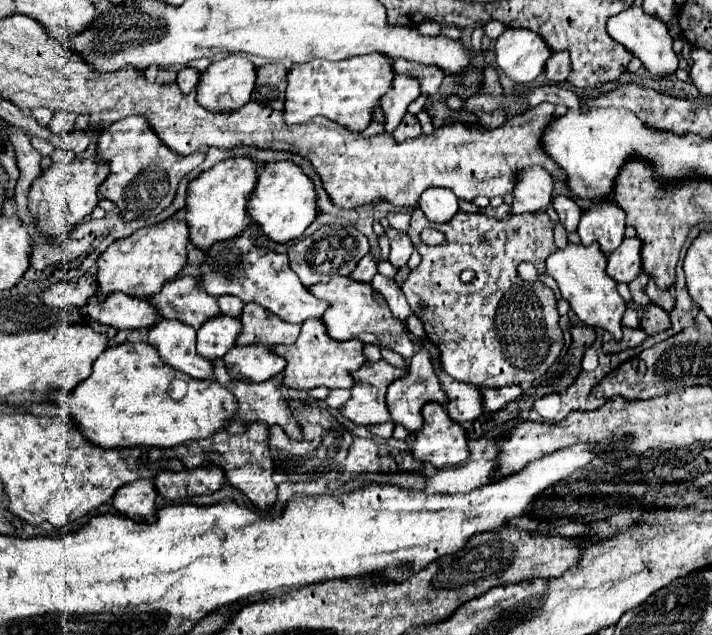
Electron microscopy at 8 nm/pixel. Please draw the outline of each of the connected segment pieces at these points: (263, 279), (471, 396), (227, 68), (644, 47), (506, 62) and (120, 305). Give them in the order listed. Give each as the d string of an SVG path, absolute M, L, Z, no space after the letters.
M250 224L244 234L230 242L214 244L210 252L206 252L206 264L202 264L202 290L210 292L212 296L232 294L238 296L244 304L254 302L266 308L268 312L276 314L284 322L302 324L308 318L320 318L326 308L330 306L326 300L314 298L314 294L308 292L308 288L298 280L296 272L288 264L288 256L268 252L264 248L258 248L250 236L256 234L256 226Z
M440 368L436 370L436 376L442 380L442 388L448 396L446 412L452 422L458 422L458 424L472 422L482 414L480 390L476 386L462 384L452 376L446 376L446 372L442 372Z
M230 54L218 62L212 62L202 74L196 88L196 100L210 112L234 112L250 102L250 92L256 82L254 66L240 54Z
M632 6L612 16L606 24L606 30L618 44L624 44L624 48L636 56L650 74L670 76L678 70L678 56L672 50L672 36L668 34L668 28L662 24L662 20L654 20L654 16L646 16L646 12Z
M506 28L496 42L496 62L514 82L532 82L542 70L552 50L530 30Z
M122 292L110 294L104 300L92 296L84 306L84 312L88 318L117 330L149 329L160 320L152 302L130 298Z

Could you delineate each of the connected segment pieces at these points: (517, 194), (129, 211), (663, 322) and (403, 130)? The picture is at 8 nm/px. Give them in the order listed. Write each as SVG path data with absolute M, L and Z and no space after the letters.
M538 166L522 168L514 174L514 202L510 206L512 214L524 214L524 212L540 212L544 210L552 200L552 188L554 178Z
M128 116L110 124L98 138L96 156L110 168L108 178L100 184L98 192L120 208L124 222L156 216L168 208L176 196L178 182L196 166L204 162L204 152L180 156L170 148L162 146L144 116Z
M648 304L642 310L642 320L640 320L640 328L648 334L654 336L658 332L664 332L670 328L670 318L666 312L662 312L662 308L658 308L656 304Z
M410 112L404 114L400 126L392 132L392 136L394 136L396 142L404 142L408 138L418 138L420 134L422 134L422 128L418 124L418 118L414 114L410 114Z

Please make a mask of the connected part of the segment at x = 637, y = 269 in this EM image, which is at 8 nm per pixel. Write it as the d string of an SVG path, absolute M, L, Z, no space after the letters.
M624 238L618 250L608 256L608 276L616 282L630 282L642 272L640 262L640 240L638 238Z

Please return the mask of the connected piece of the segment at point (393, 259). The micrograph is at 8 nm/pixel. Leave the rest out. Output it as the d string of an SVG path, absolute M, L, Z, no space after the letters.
M386 228L384 234L388 236L390 240L390 254L388 254L388 262L394 264L396 268L402 268L406 266L414 246L410 244L410 238L406 236L406 232L400 232L400 230L394 230L394 228Z

